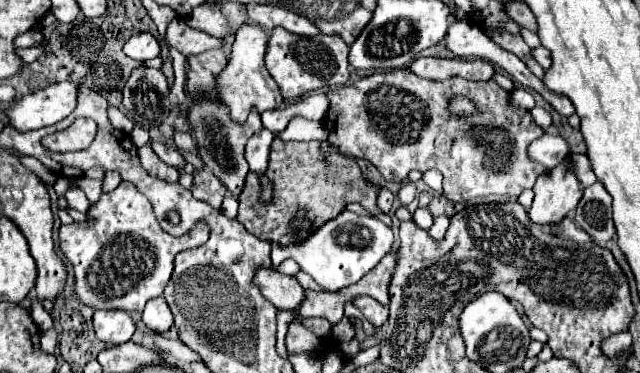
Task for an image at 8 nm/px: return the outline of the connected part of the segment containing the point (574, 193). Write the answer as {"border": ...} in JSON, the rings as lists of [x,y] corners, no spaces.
{"border":[[[566,157],[562,165],[540,175],[536,179],[534,193],[534,203],[528,209],[534,223],[558,223],[576,209],[582,197],[582,185],[572,171],[572,159]]]}

